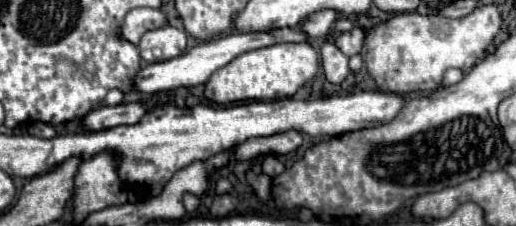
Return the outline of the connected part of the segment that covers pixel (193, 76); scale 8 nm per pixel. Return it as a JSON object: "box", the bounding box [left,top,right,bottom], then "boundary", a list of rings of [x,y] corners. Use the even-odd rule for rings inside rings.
{"box":[133,31,275,93],"boundary":[[[259,31],[259,33],[233,33],[221,39],[213,39],[209,43],[197,45],[191,51],[173,57],[171,61],[161,61],[161,63],[151,63],[145,65],[133,81],[135,91],[139,93],[159,93],[159,91],[171,91],[171,89],[179,89],[179,87],[193,87],[193,85],[201,85],[205,83],[217,69],[225,67],[229,61],[233,61],[237,55],[253,51],[253,49],[261,49],[261,47],[269,47],[275,43],[275,37],[271,33]]]}

